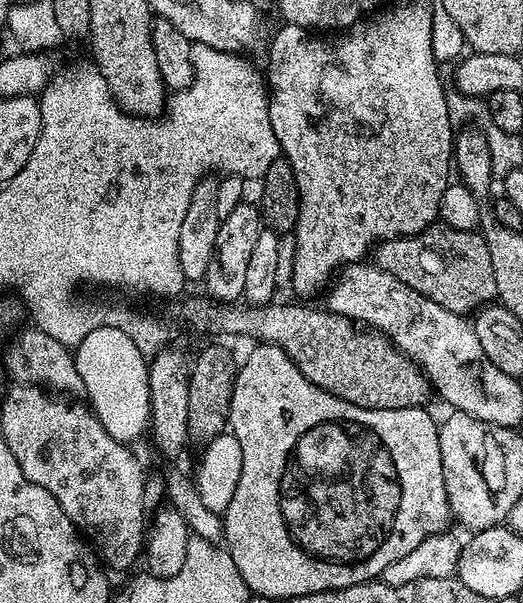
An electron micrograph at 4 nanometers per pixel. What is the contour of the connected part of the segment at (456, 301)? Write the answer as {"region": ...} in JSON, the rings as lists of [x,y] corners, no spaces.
{"region":[[[433,226],[416,236],[399,236],[397,240],[382,240],[375,245],[374,263],[386,274],[394,274],[398,282],[406,282],[418,294],[438,302],[438,306],[446,306],[446,310],[461,314],[472,314],[481,306],[488,306],[496,300],[494,286],[494,269],[490,263],[490,246],[479,231],[467,232],[443,226]]]}

